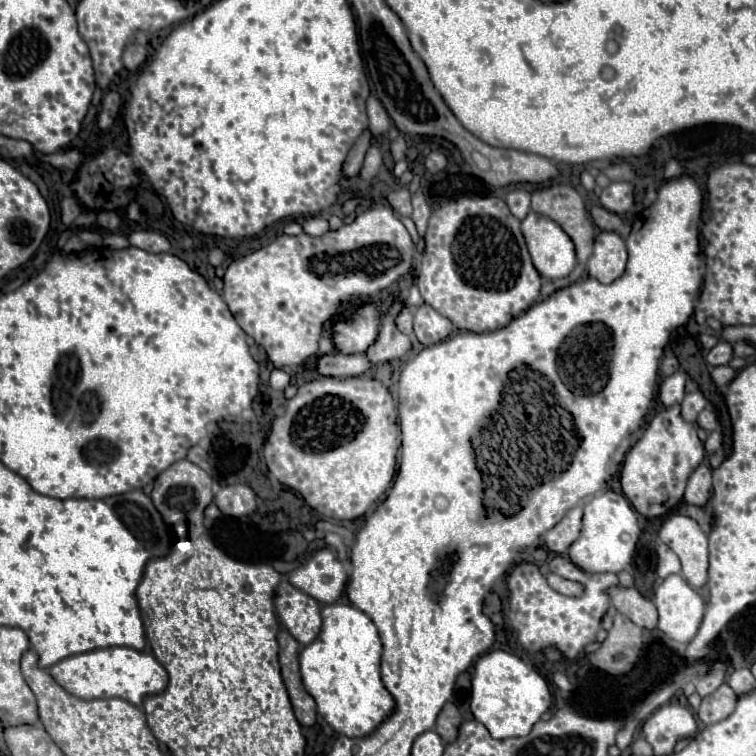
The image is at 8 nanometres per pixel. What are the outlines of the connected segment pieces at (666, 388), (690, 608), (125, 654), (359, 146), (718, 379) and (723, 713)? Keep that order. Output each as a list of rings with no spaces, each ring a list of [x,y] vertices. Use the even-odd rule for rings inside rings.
[[[676,371],[674,375],[666,377],[662,381],[660,387],[660,401],[664,403],[664,407],[672,407],[672,405],[680,405],[684,399],[684,383],[686,383],[686,373],[684,371]]]
[[[670,575],[666,577],[654,593],[654,603],[658,607],[658,629],[664,631],[668,637],[672,637],[674,641],[680,643],[690,643],[692,637],[696,635],[702,617],[704,617],[704,599],[702,595],[690,587],[690,583],[682,577],[682,575]]]
[[[106,647],[78,655],[70,655],[48,669],[52,679],[68,693],[80,699],[120,697],[134,705],[142,705],[146,695],[164,691],[168,673],[150,651],[136,651],[132,647]]]
[[[364,131],[360,135],[360,139],[354,143],[354,147],[350,149],[346,161],[344,161],[344,167],[342,167],[342,175],[344,177],[356,177],[360,167],[362,167],[362,161],[364,161],[364,155],[366,155],[366,149],[370,147],[370,131]]]
[[[720,365],[720,367],[710,369],[710,377],[718,389],[726,389],[726,385],[734,379],[734,375],[736,375],[736,371],[728,365]]]
[[[722,683],[712,695],[702,699],[702,705],[698,707],[698,717],[702,723],[712,725],[722,719],[726,719],[736,707],[736,693],[730,689],[730,685]]]

